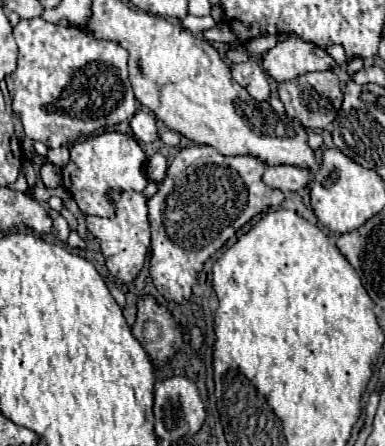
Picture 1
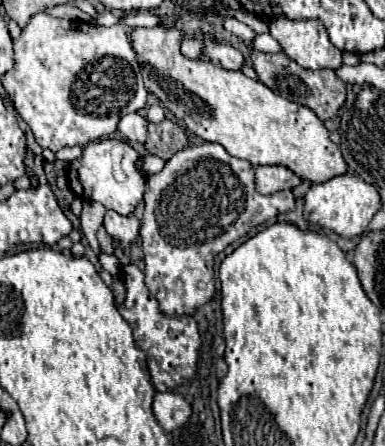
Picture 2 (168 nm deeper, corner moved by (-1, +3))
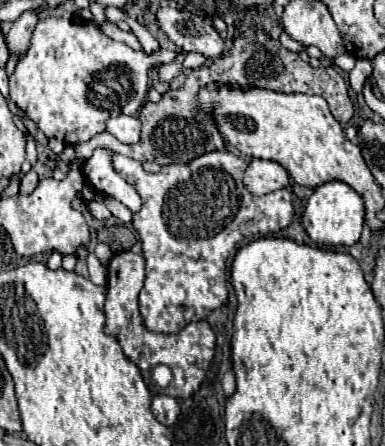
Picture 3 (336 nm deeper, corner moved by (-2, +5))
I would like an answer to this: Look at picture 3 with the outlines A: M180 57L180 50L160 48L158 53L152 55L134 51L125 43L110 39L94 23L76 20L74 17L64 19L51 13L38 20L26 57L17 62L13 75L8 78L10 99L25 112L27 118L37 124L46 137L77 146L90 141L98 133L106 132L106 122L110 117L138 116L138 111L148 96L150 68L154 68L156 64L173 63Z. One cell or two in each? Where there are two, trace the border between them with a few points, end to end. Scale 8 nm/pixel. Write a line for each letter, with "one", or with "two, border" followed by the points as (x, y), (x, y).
A: one

